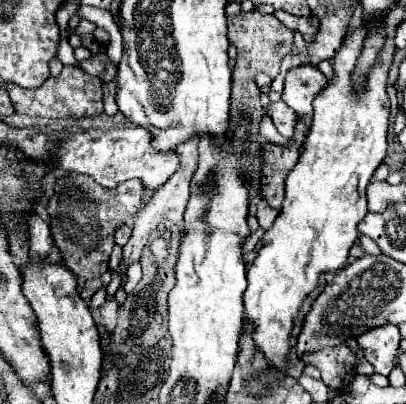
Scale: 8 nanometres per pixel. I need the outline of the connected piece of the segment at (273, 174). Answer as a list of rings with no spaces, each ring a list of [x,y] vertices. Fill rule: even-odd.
[[[298,122],[296,134],[292,138],[292,146],[276,146],[276,144],[264,144],[264,172],[262,172],[262,196],[268,200],[268,204],[276,210],[282,206],[284,198],[284,182],[286,174],[296,166],[300,156],[300,146],[304,144],[304,122]]]

